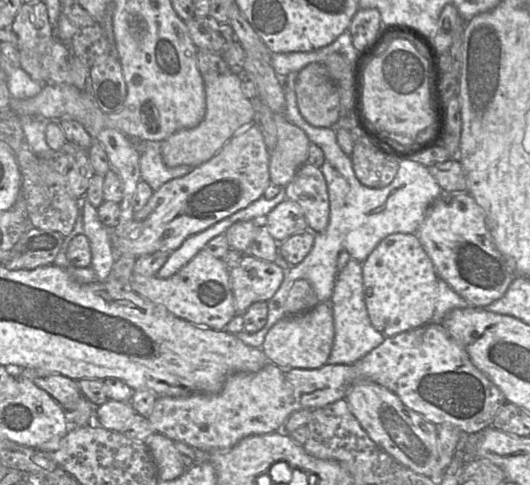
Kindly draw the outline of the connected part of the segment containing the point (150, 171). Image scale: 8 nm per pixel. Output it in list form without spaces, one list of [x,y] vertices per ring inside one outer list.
[[[147,141],[141,145],[140,176],[153,191],[157,191],[164,183],[190,173],[195,167],[180,165],[168,167],[163,162],[161,143]]]

